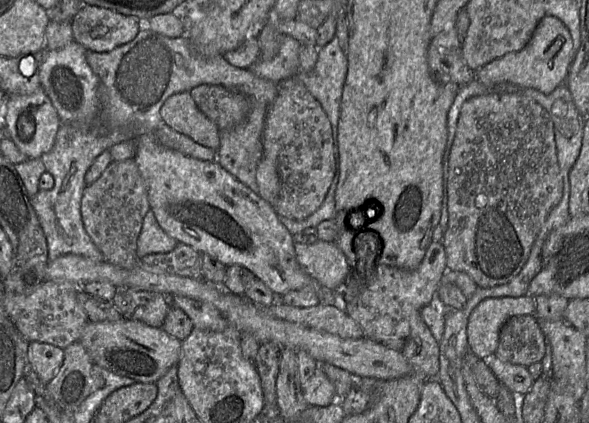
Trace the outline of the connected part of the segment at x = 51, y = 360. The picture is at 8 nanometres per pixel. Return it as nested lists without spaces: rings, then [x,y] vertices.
[[[30,342],[27,353],[28,365],[45,384],[56,376],[64,360],[64,349],[49,343]]]

